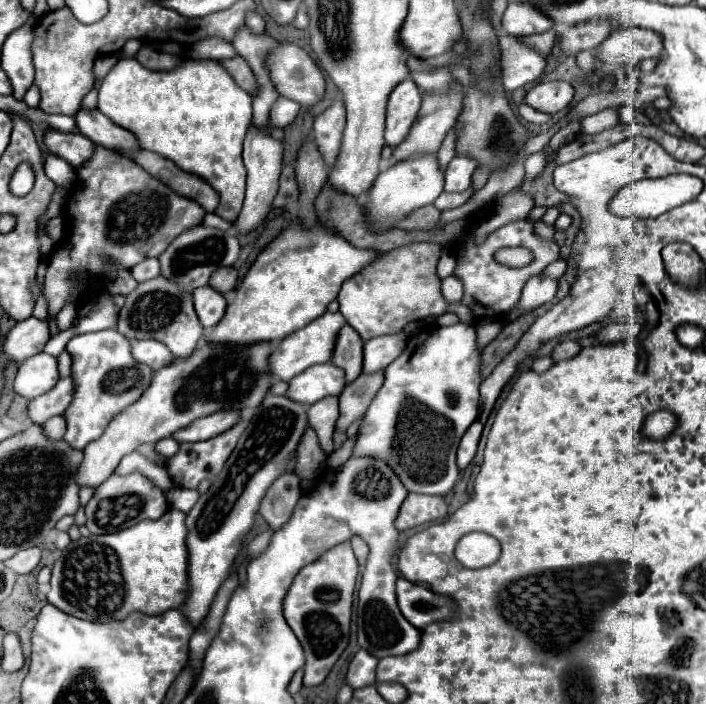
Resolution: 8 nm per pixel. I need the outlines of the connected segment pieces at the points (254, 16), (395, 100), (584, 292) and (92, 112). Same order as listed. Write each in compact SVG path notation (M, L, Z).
M256 11L246 13L246 25L250 25L250 29L254 29L254 33L264 33L264 19Z
M404 79L390 93L386 103L386 143L390 147L396 147L404 141L420 109L420 101L420 91L412 79Z
M596 269L582 271L582 273L578 275L576 283L572 285L570 295L568 295L566 299L562 299L560 303L556 303L556 305L554 305L550 311L546 311L542 317L538 317L536 323L524 333L524 337L520 339L518 347L492 371L490 377L486 377L486 379L482 381L482 385L480 385L480 401L482 401L480 415L478 415L478 419L470 425L470 429L464 433L464 437L462 437L462 441L460 441L460 447L458 447L458 467L460 467L460 469L464 469L464 467L474 459L476 449L478 449L478 441L480 441L480 435L482 435L482 429L484 429L484 423L486 423L486 419L488 419L488 415L490 415L490 411L492 411L492 407L494 407L494 403L496 403L496 399L498 399L498 395L500 395L500 391L502 391L502 387L508 383L508 379L510 379L512 373L516 371L516 365L518 365L528 353L534 353L534 351L538 349L540 343L550 341L550 339L554 339L554 337L560 337L560 335L564 335L564 333L568 333L568 331L574 331L574 329L582 329L582 327L586 327L586 325L590 325L590 323L598 323L598 321L606 319L606 317L610 315L612 307L614 307L616 289L618 289L618 285L616 285L614 281L610 281L608 275L602 275L602 273L598 273Z
M80 109L74 119L78 133L88 137L96 145L102 145L106 149L122 149L122 151L140 149L132 133L118 127L114 121L106 119L106 115L102 115L98 109Z

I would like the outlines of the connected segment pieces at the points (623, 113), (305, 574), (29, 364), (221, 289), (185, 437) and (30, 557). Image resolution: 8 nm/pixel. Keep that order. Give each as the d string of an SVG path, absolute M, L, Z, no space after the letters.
M624 105L624 107L618 109L618 113L620 113L620 121L626 123L626 125L628 125L628 123L634 123L634 121L636 121L636 123L650 123L650 119L646 119L644 115L640 115L634 107L626 107L626 105Z
M346 541L326 551L318 561L306 565L296 575L290 587L290 593L286 593L284 597L282 609L284 609L286 623L298 637L306 655L304 679L302 679L306 687L320 685L348 645L352 595L354 595L356 577L358 577L358 561L354 559L352 547Z
M38 353L30 357L26 363L20 363L14 379L14 391L30 401L50 391L58 383L58 379L60 377L56 357L48 353Z
M234 267L218 269L218 271L214 271L214 277L210 277L210 287L214 287L222 295L234 291L236 285L238 285L238 273Z
M234 409L218 411L218 413L212 413L208 417L194 421L186 429L180 429L178 433L174 433L172 437L180 443L182 441L206 441L232 429L240 419L242 419L242 411L234 411Z
M30 547L26 551L20 551L12 559L8 559L6 567L10 567L16 575L32 573L32 569L36 569L36 565L40 563L40 555L42 555L42 551L38 547Z

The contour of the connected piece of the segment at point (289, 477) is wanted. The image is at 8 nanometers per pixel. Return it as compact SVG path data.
M284 473L284 477L278 477L278 481L274 481L274 487L268 489L260 505L260 515L272 531L278 531L280 525L284 525L290 519L300 495L302 491L294 473Z

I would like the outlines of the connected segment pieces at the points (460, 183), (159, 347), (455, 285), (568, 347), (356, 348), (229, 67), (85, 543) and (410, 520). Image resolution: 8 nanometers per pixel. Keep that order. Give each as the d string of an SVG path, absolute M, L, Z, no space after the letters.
M454 157L446 169L446 193L462 193L472 187L474 161L466 161L466 157Z
M146 339L146 341L130 341L132 343L132 353L136 361L142 361L146 365L150 365L154 371L170 365L176 357L170 353L170 349L166 349L166 345L154 341L154 339Z
M450 275L450 277L446 277L446 279L442 281L442 293L444 293L444 297L446 297L450 303L456 303L456 301L460 301L462 295L464 295L464 285L462 285L462 281L460 281L456 275Z
M566 339L562 343L558 343L552 351L552 359L554 361L560 361L560 359L570 359L574 357L576 353L580 351L580 343L578 341L572 341L572 339Z
M344 325L338 331L330 361L336 367L344 369L346 385L350 385L362 373L362 347L364 347L364 341L358 337L358 333L350 325Z
M236 55L232 59L220 59L220 65L224 65L224 69L232 75L232 79L244 89L248 91L250 95L256 95L256 81L254 81L254 75L250 73L250 67L246 65L246 61Z
M168 509L168 513L164 513L156 521L140 521L138 525L122 529L118 533L90 535L72 541L52 567L48 603L78 619L98 623L122 621L132 611L140 611L146 615L162 615L170 609L180 609L188 595L188 529L184 525L184 519L186 513L178 509Z
M408 493L406 501L400 507L398 519L396 519L396 529L406 531L412 527L418 527L428 521L436 521L446 517L448 513L448 503L442 495L418 495L418 493Z

